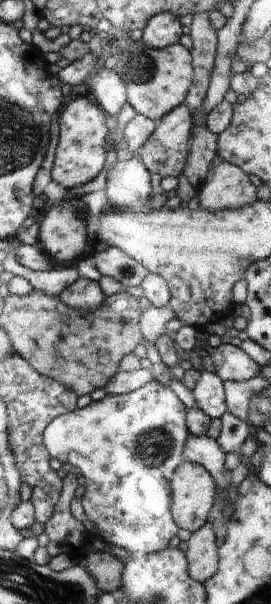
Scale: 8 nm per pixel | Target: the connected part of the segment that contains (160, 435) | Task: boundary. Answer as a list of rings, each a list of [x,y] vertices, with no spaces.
[[[151,381],[143,389],[129,395],[107,395],[103,401],[91,403],[85,409],[77,409],[55,419],[47,427],[45,447],[49,455],[61,465],[69,463],[71,467],[81,469],[87,481],[83,509],[87,517],[97,525],[103,539],[113,543],[113,547],[123,547],[133,557],[139,557],[163,553],[179,533],[179,523],[175,523],[173,515],[171,479],[175,477],[175,469],[179,469],[179,465],[185,461],[183,449],[187,445],[187,437],[187,407],[169,387]]]

